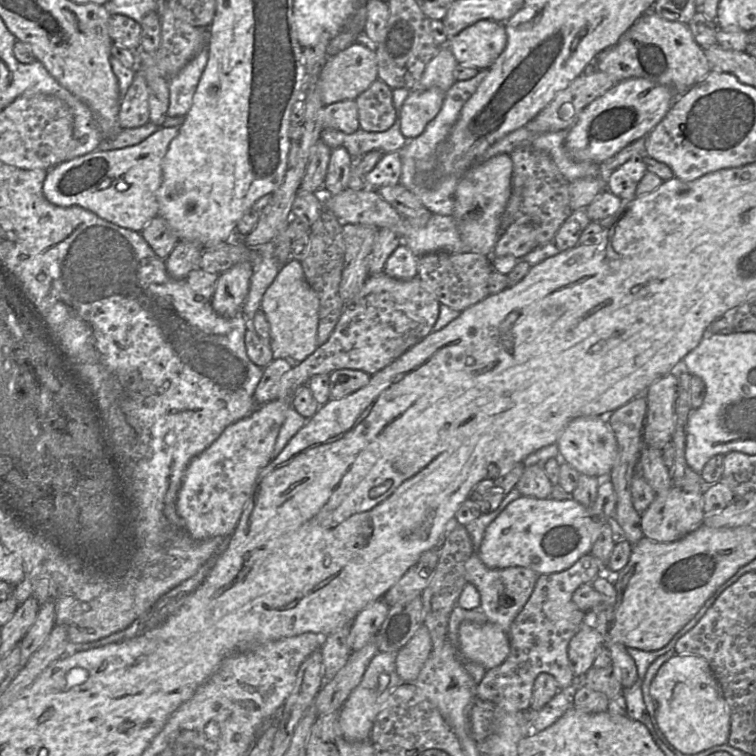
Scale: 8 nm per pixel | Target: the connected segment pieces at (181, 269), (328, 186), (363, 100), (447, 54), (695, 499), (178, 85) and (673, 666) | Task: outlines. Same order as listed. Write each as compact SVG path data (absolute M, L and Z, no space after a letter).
M179 241L164 259L168 274L174 279L185 279L192 270L198 268L200 257L206 249L207 247L195 241Z
M343 147L332 150L325 180L322 185L328 196L336 195L347 188L353 159Z
M376 80L356 99L359 129L368 132L383 132L395 124L398 109L393 104L392 88Z
M442 46L437 55L427 65L416 89L438 87L445 93L457 81L454 70L458 62L448 46Z
M671 486L666 492L656 494L655 499L642 513L641 529L644 538L655 542L669 543L680 540L699 526L705 517L703 510L703 493L687 492Z
M206 46L168 80L169 107L167 117L186 116L192 106L195 91L207 62L208 47Z
M676 654L658 670L649 684L654 705L653 726L680 752L697 754L726 744L730 734L730 712L721 687L708 662L700 655Z

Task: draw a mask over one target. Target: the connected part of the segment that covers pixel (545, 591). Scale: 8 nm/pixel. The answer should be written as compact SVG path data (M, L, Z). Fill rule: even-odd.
M586 554L566 570L539 575L529 600L507 632L510 645L507 659L486 672L477 685L475 699L491 702L506 712L520 712L530 709L534 682L540 674L552 675L558 691L570 687L574 674L568 659L568 646L585 617L585 612L573 602L572 595L581 585L591 584L602 572L600 561Z

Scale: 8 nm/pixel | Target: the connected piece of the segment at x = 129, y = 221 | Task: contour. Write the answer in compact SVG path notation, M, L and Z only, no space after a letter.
M162 125L136 145L109 151L96 150L63 161L47 171L43 194L56 206L80 206L120 227L141 232L158 216L156 193L162 181L162 163L179 129Z

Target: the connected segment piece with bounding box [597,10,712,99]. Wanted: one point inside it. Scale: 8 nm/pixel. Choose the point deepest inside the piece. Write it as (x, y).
(664, 52)

